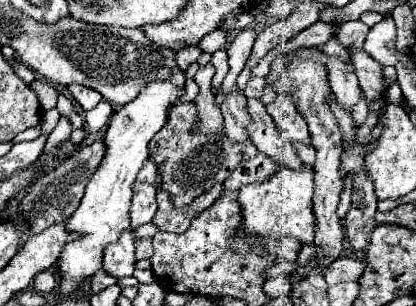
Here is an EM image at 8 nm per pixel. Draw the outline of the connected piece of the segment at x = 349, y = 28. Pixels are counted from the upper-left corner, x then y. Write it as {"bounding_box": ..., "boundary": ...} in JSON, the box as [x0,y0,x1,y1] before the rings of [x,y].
{"bounding_box":[339,20,369,48],"boundary":[[[349,20],[339,26],[339,40],[345,48],[349,48],[349,46],[361,48],[367,32],[369,32],[369,28],[361,20]]]}

